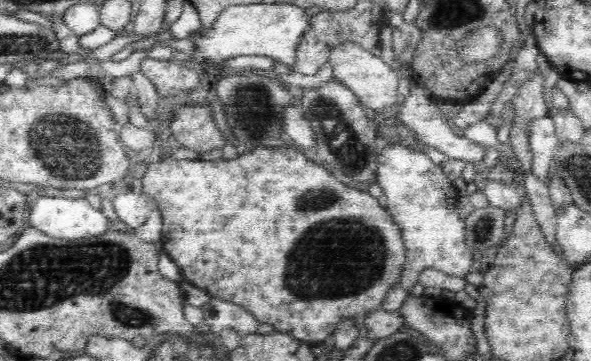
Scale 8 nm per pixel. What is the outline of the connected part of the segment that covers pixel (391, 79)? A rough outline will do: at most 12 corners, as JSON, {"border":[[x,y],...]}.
{"border":[[355,42],[330,49],[332,78],[363,107],[395,110],[398,73]]}

